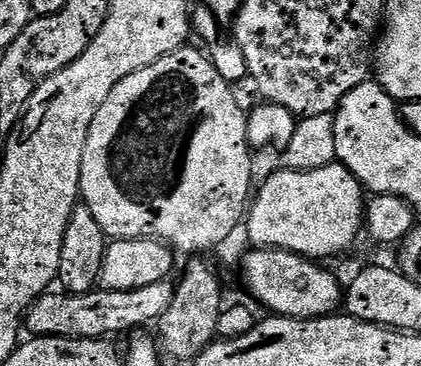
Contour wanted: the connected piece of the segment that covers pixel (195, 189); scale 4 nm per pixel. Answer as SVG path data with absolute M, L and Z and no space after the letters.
M183 48L180 50L174 50L171 54L165 54L160 60L156 60L152 64L148 64L148 68L140 68L140 72L132 72L132 76L128 76L124 80L120 80L120 84L116 84L112 88L112 92L108 96L108 100L104 100L104 104L100 104L100 108L96 112L96 116L92 120L92 124L88 128L88 136L86 137L86 143L84 144L84 156L82 157L82 163L80 164L80 184L78 185L80 191L81 201L92 212L92 216L96 220L96 224L100 224L100 228L104 231L107 239L117 240L120 238L157 238L159 242L166 243L167 246L173 248L175 251L181 252L183 250L186 256L194 256L199 252L206 252L202 250L210 250L213 246L218 246L234 229L241 227L244 222L244 215L248 210L248 203L252 198L252 187L254 182L254 162L250 159L252 155L252 147L248 140L248 128L246 127L246 120L248 117L247 111L242 111L242 106L238 103L238 98L234 95L235 87L224 80L224 76L220 76L220 72L216 72L216 68L210 63L209 57L205 53L202 54L198 50L190 50L191 48Z

